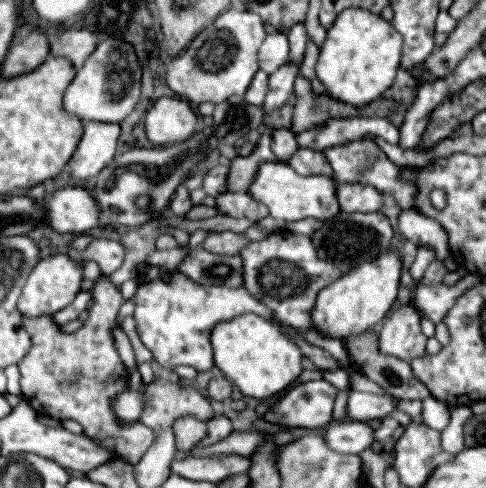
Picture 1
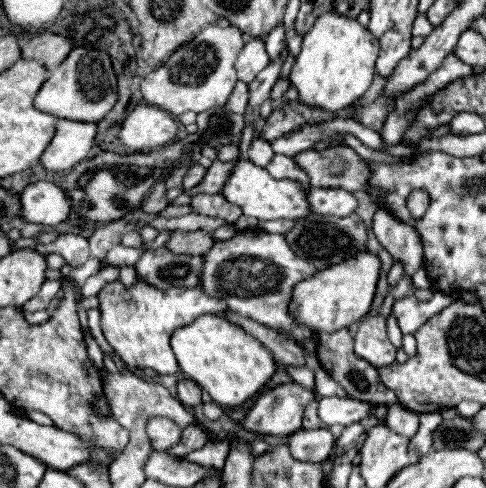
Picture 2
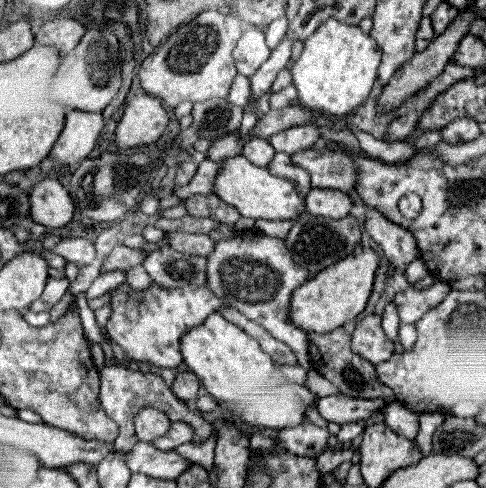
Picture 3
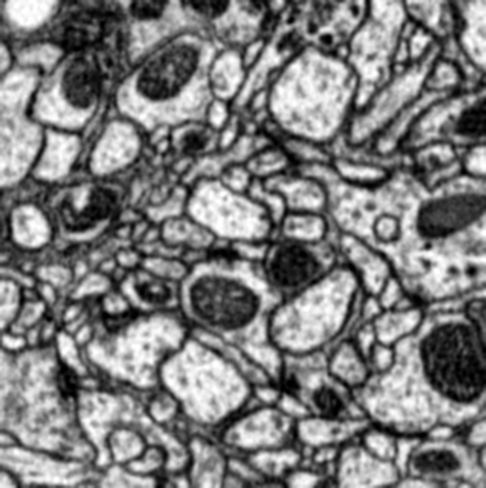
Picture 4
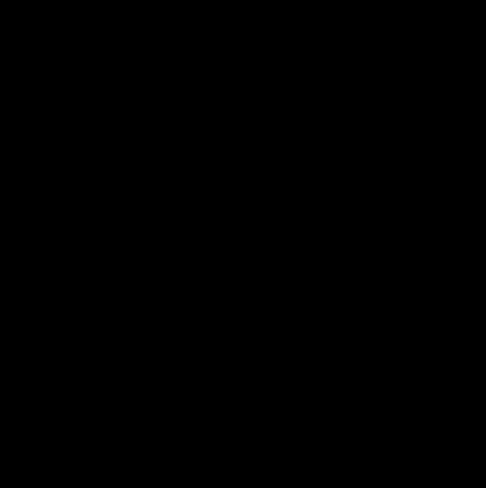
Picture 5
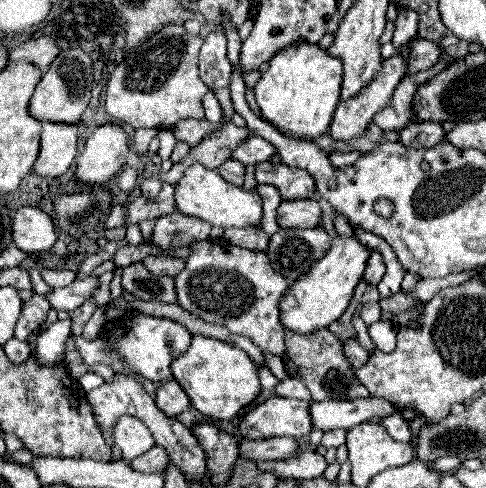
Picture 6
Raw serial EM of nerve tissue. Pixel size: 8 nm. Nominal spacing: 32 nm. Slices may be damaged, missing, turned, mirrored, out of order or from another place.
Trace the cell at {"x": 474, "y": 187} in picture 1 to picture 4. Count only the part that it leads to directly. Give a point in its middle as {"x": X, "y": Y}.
{"x": 456, "y": 238}

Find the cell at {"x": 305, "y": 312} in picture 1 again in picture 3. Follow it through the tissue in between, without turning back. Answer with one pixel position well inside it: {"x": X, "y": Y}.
{"x": 256, "y": 273}

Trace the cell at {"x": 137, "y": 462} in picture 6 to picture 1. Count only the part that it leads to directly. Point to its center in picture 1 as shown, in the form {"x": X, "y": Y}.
{"x": 220, "y": 428}

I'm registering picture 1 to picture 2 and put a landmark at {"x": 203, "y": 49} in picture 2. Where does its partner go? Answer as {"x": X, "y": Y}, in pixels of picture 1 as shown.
{"x": 223, "y": 33}

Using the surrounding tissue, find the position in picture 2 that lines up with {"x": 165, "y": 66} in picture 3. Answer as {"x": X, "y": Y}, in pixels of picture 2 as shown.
{"x": 166, "y": 82}

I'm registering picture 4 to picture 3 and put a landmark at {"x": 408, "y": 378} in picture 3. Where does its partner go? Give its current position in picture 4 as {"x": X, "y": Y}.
{"x": 384, "y": 401}

